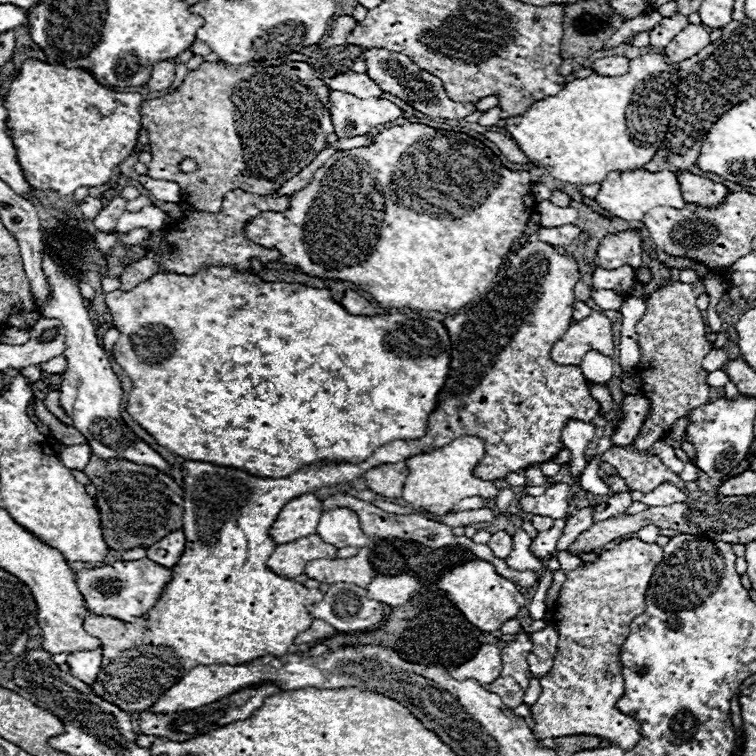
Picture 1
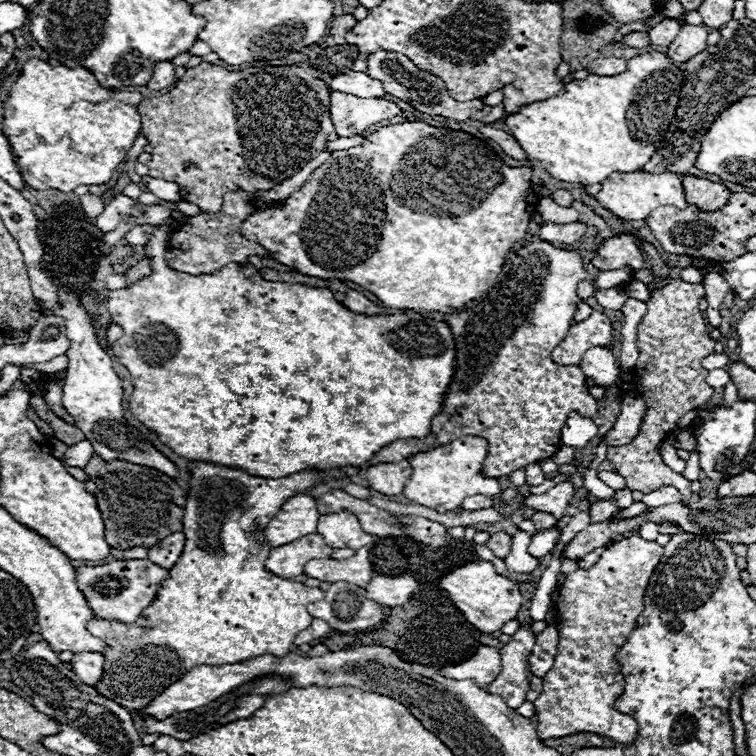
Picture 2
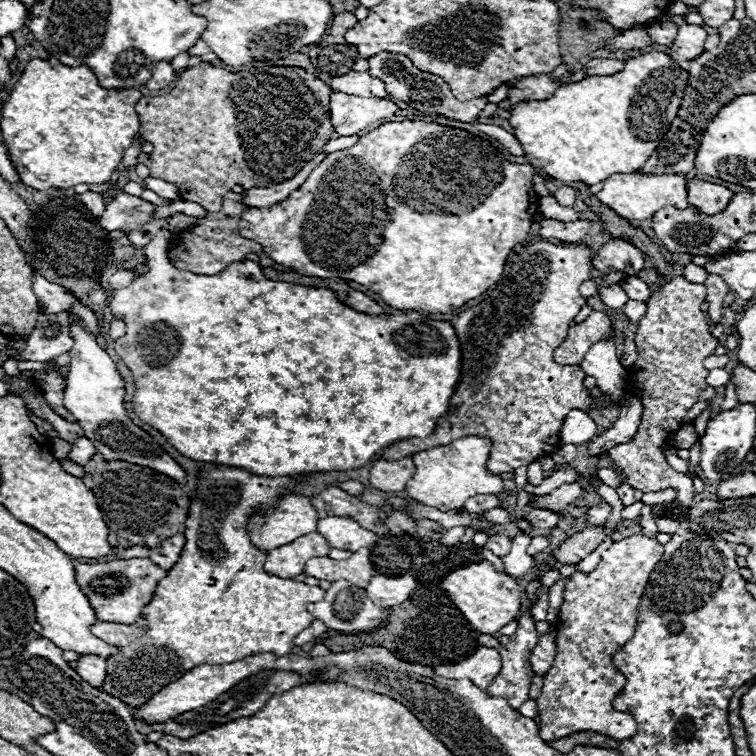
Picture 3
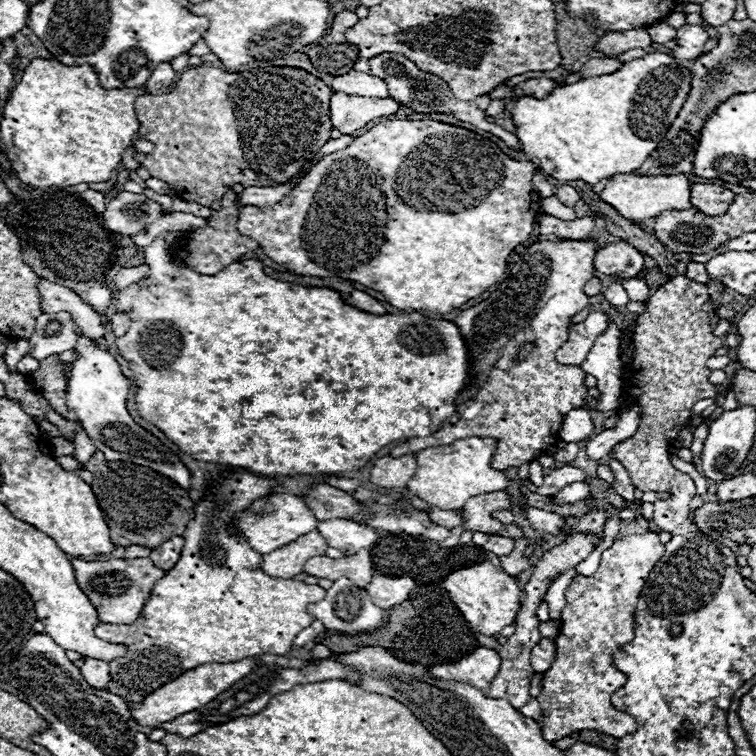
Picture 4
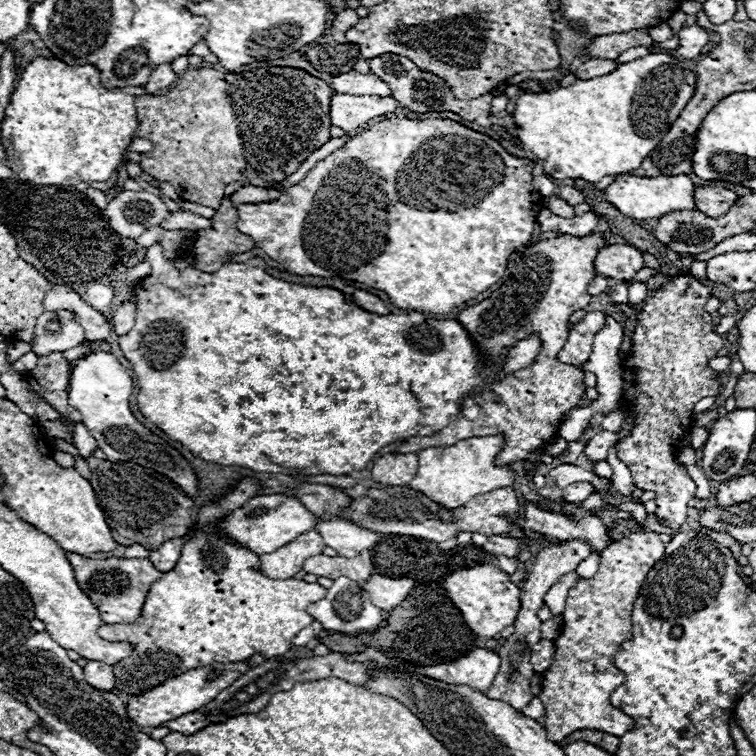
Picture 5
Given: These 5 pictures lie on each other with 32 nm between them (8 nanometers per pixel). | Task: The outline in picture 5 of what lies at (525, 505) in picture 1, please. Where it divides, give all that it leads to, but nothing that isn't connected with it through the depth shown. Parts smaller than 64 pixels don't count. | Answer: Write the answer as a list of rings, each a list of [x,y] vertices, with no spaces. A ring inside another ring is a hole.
[[[574,482],[564,488],[564,500],[568,502],[582,502],[594,492],[594,486],[590,482]]]

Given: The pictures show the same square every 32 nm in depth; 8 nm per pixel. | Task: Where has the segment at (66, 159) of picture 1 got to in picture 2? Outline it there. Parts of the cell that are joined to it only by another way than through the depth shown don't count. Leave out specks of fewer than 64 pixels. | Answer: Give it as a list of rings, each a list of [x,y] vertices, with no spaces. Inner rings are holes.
[[[38,58],[28,60],[20,78],[12,84],[8,100],[4,102],[4,136],[8,136],[24,182],[36,190],[58,188],[62,192],[70,192],[80,184],[90,186],[108,182],[140,134],[140,116],[136,112],[140,100],[142,94],[137,91],[102,88],[94,74],[84,66],[68,68],[62,64],[50,66]]]

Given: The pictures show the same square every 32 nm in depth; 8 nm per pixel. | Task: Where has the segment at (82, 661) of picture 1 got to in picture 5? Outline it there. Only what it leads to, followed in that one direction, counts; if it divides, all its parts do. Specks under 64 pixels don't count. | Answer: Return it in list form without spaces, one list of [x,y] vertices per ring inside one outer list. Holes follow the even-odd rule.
[[[88,660],[88,664],[84,666],[84,678],[86,682],[90,682],[90,686],[96,686],[96,690],[108,690],[108,692],[116,690],[116,676],[112,668],[106,666],[104,662]]]

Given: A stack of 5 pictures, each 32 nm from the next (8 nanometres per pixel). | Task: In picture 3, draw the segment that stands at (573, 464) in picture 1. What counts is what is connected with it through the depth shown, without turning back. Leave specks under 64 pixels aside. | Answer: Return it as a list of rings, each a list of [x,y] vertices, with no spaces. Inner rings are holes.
[[[582,410],[570,412],[560,432],[560,438],[564,444],[584,444],[594,436],[596,436],[596,424]]]

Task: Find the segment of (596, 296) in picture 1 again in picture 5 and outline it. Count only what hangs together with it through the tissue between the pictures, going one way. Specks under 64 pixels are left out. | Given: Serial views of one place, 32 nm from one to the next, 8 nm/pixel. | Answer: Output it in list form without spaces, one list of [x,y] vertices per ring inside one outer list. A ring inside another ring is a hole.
[[[622,282],[612,284],[610,296],[614,302],[628,302],[628,284],[622,284]]]

